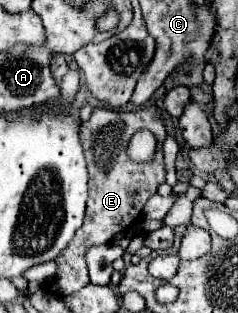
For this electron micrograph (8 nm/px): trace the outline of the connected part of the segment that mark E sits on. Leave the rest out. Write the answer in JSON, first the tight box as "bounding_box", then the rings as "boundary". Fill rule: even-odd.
{"bounding_box":[49,105,167,297],"boundary":[[[155,105],[151,107],[139,107],[137,111],[113,111],[113,109],[95,109],[91,119],[81,125],[81,143],[85,149],[87,159],[87,171],[89,171],[89,199],[87,199],[87,213],[83,227],[75,233],[71,243],[63,249],[63,255],[55,259],[57,273],[53,283],[49,283],[49,291],[65,297],[89,283],[87,275],[87,263],[85,263],[85,251],[91,245],[107,243],[119,231],[127,231],[133,223],[141,219],[143,205],[151,195],[157,193],[157,187],[165,183],[165,163],[161,155],[161,143],[167,137],[161,113]],[[149,129],[153,131],[159,147],[157,155],[153,155],[147,163],[135,163],[127,155],[127,143],[129,139],[139,131]]]}

